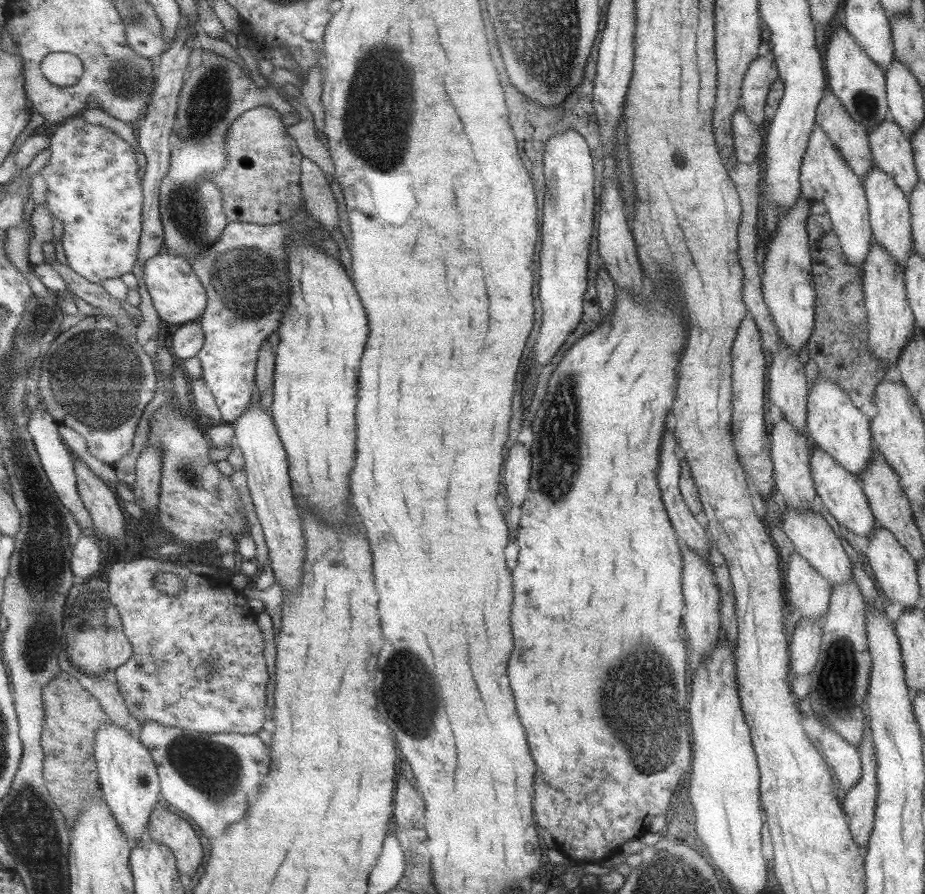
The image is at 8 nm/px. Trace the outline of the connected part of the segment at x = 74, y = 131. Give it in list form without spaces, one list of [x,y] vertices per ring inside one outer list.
[[[80,114],[54,130],[51,152],[52,157],[41,172],[50,184],[48,206],[54,216],[65,224],[62,240],[64,259],[82,276],[98,284],[103,284],[108,278],[122,279],[124,275],[134,272],[140,259],[146,206],[145,184],[140,178],[140,162],[134,145],[114,129],[90,123],[84,114]]]

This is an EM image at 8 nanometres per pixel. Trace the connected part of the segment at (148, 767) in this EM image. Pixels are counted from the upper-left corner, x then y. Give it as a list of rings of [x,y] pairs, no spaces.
[[[114,722],[102,725],[97,738],[97,758],[104,797],[114,809],[126,835],[138,844],[149,830],[154,811],[163,803],[157,760],[141,737]]]

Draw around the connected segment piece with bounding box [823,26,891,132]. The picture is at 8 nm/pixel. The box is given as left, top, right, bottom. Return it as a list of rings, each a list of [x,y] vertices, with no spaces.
[[[834,26],[834,34],[826,46],[823,62],[827,72],[827,86],[834,96],[838,96],[841,106],[856,120],[872,132],[884,120],[891,120],[891,112],[887,102],[885,71],[858,46],[844,28]]]

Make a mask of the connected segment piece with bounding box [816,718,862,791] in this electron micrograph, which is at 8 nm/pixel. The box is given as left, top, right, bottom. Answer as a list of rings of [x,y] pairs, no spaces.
[[[816,718],[822,726],[820,747],[824,758],[831,770],[832,776],[840,782],[847,791],[862,778],[862,763],[860,753],[852,744],[844,741],[832,728],[822,720]]]

